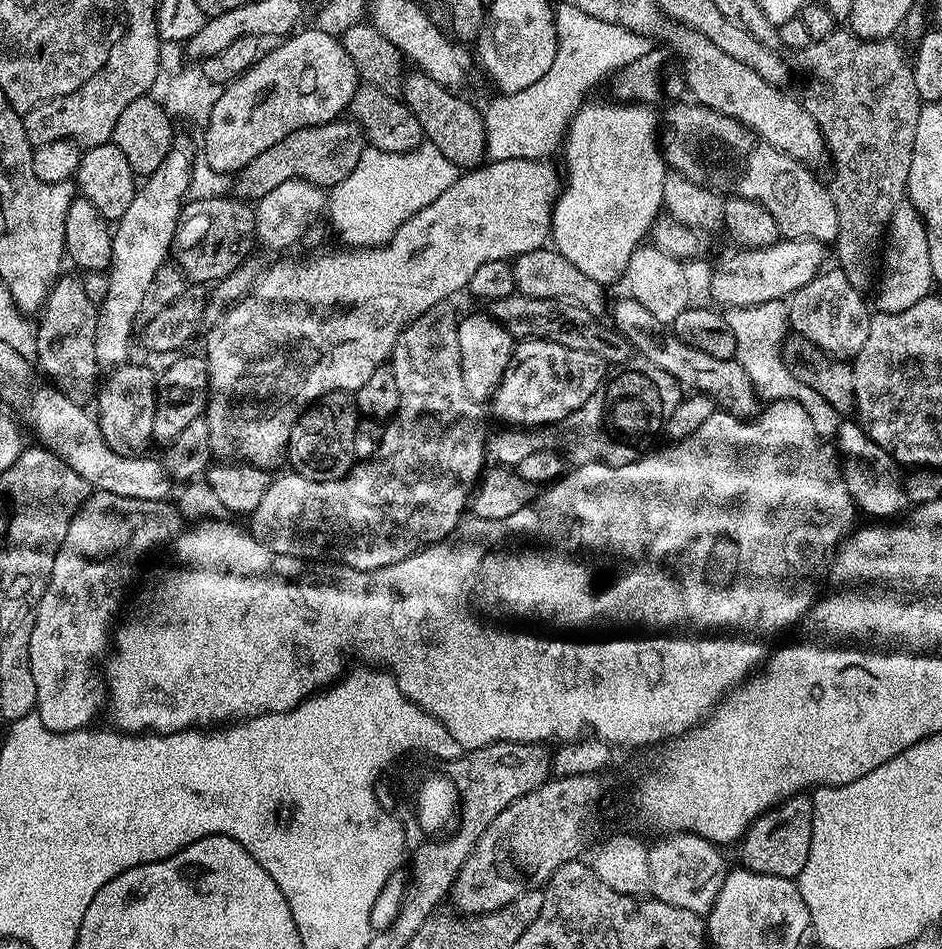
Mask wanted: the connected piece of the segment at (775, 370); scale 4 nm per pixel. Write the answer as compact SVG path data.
M771 300L762 302L758 306L750 308L734 308L727 313L730 322L730 330L734 330L734 342L736 343L736 355L734 359L746 370L750 382L756 387L756 395L761 401L793 400L798 402L810 414L810 422L814 422L814 430L818 430L821 438L835 437L842 423L842 414L822 398L810 386L802 386L794 374L786 366L786 362L780 353L780 347L784 345L785 336L789 335L788 305L784 300Z

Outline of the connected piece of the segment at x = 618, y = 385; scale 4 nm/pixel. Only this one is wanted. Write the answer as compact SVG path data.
M645 363L643 367L644 372L620 372L613 380L611 377L603 385L602 395L591 396L581 408L566 414L566 418L558 422L543 426L504 426L501 432L493 431L486 445L487 459L500 466L515 466L524 461L529 454L535 454L538 450L552 450L563 454L576 466L629 463L633 456L632 448L628 443L638 439L639 436L648 436L651 432L659 433L664 427L664 421L674 410L674 406L678 406L682 399L682 385L673 376L666 374L666 370L658 370L658 366L650 363Z

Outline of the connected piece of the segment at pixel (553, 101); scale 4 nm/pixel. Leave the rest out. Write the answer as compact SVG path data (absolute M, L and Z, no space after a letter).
M567 2L557 3L554 8L556 19L556 53L554 62L534 86L526 86L526 90L518 90L507 94L497 95L497 100L483 109L484 129L486 130L485 153L489 161L494 160L544 160L552 151L559 149L565 140L573 116L586 104L584 95L595 86L599 80L611 77L621 68L630 66L630 62L638 62L642 54L654 47L653 41L647 35L632 32L620 24L602 22L602 18L594 18L578 6L570 6Z

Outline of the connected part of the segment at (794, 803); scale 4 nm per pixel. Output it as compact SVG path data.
M808 794L791 796L770 811L763 812L739 841L743 867L749 872L796 880L802 874L802 866L806 866L806 858L810 858L813 822L812 798Z

